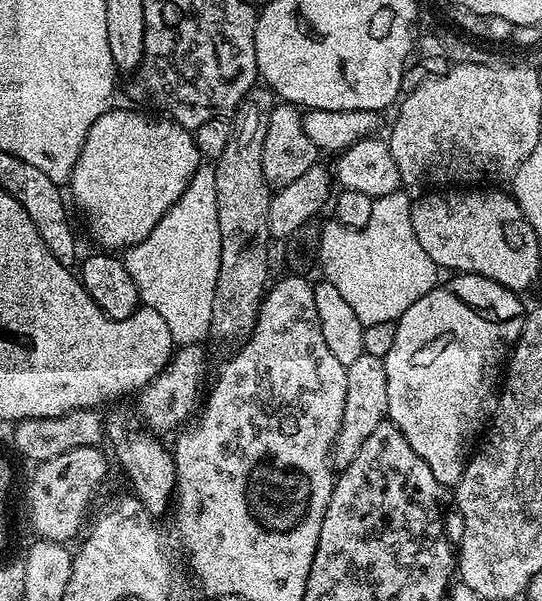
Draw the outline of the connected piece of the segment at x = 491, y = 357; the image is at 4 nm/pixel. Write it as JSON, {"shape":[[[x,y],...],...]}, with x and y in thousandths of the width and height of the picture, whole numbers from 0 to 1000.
{"shape":[[[841,454],[827,461],[821,471],[819,466],[806,469],[804,478],[793,481],[793,488],[786,488],[786,494],[771,494],[771,501],[764,501],[764,507],[756,507],[756,514],[749,514],[749,521],[742,521],[742,527],[729,536],[727,574],[707,599],[712,607],[714,696],[745,722],[749,734],[756,734],[756,747],[764,747],[764,754],[771,754],[771,760],[779,760],[779,767],[786,767],[786,774],[793,774],[793,787],[801,787],[801,794],[815,807],[838,807],[849,799],[858,774],[863,772],[889,719],[899,712],[908,687],[915,682],[919,652],[926,642],[926,619],[932,616],[945,576],[963,554],[967,539],[970,509],[967,511],[967,504],[959,498],[965,496],[954,486],[919,474],[919,468],[904,468],[887,458]]]}

